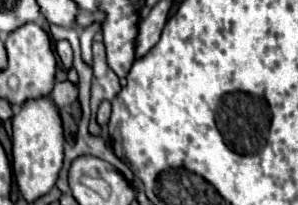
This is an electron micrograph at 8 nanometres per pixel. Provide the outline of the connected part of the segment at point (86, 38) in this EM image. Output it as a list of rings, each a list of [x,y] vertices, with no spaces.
[[[93,21],[89,27],[85,27],[81,31],[81,53],[83,53],[83,59],[89,63],[93,57],[91,57],[91,45],[93,45],[93,37],[95,33],[101,31],[101,23]]]

